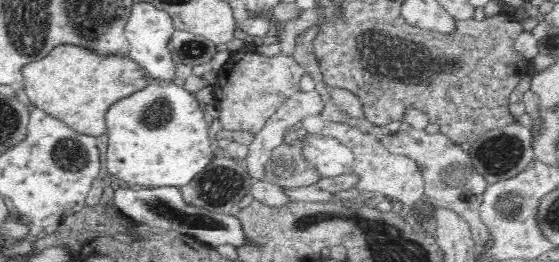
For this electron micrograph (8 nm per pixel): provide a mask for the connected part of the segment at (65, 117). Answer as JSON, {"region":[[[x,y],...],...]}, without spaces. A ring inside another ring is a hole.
{"region":[[[68,44],[55,45],[47,54],[22,64],[19,70],[30,108],[40,109],[77,133],[94,137],[106,133],[106,109],[147,84],[143,69],[127,55],[104,57]]]}

